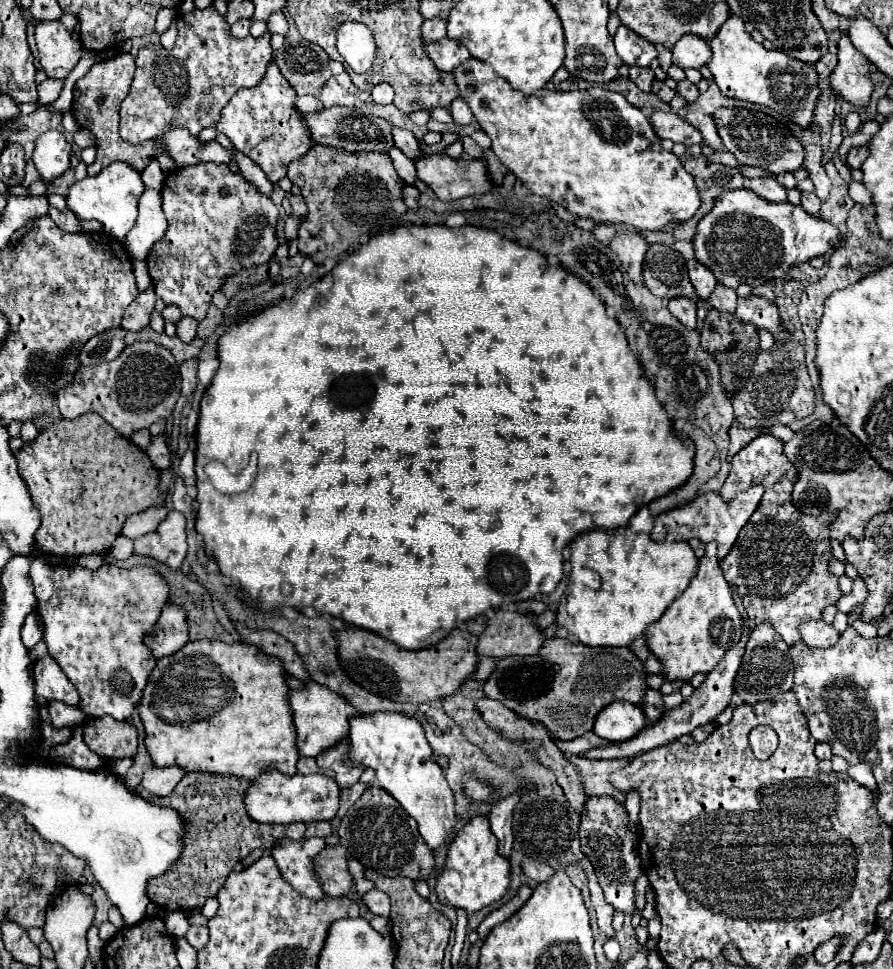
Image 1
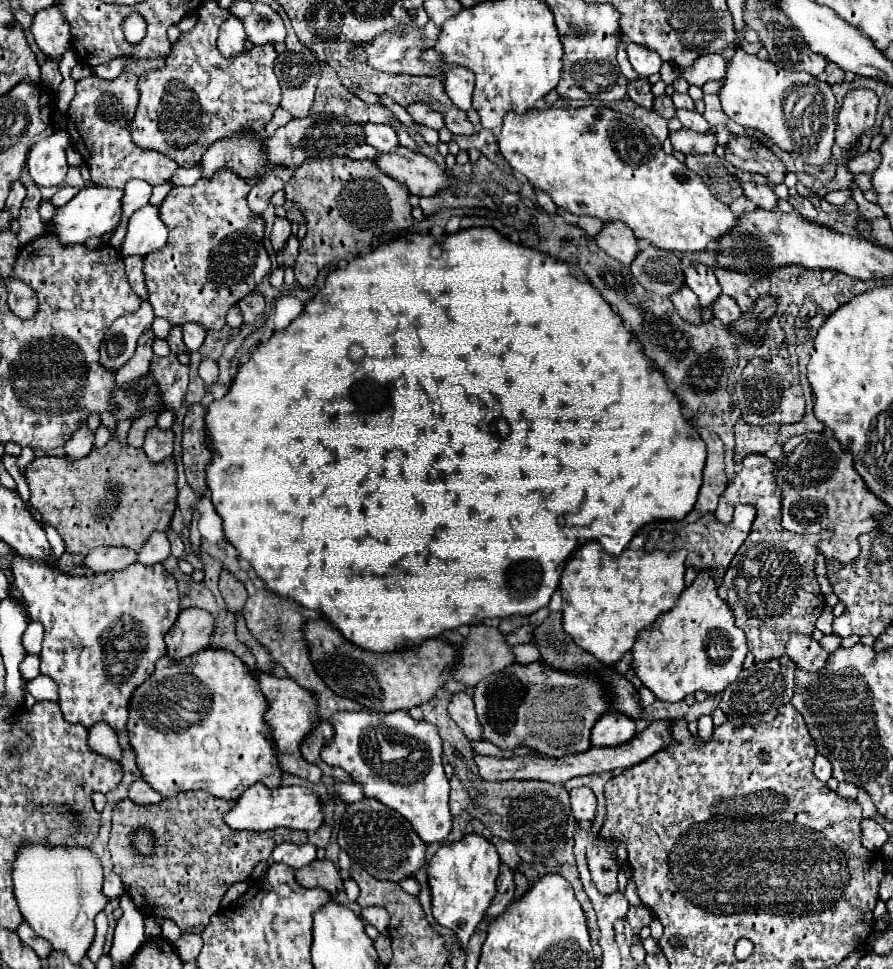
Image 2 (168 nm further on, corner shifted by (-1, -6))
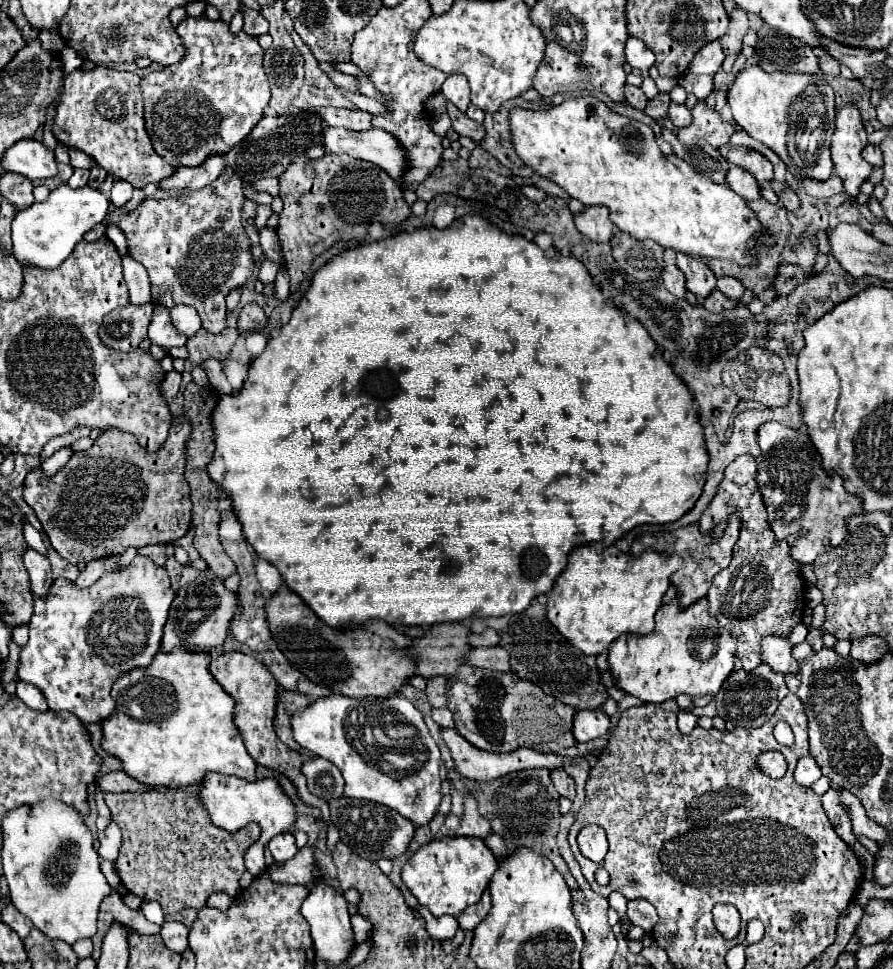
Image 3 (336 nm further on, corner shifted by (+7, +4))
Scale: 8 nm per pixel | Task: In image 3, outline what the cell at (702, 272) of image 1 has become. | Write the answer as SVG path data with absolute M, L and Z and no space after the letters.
M677 253L677 267L683 271L687 279L687 289L695 297L705 299L715 289L717 279L701 257L685 257L685 253Z

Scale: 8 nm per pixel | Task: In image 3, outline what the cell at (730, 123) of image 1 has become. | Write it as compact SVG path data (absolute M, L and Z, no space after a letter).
M721 145L719 151L723 153L723 157L733 163L739 165L743 169L747 169L759 183L763 181L771 181L773 179L773 165L769 163L767 157L763 157L761 153L747 149L747 147L737 147L737 145Z

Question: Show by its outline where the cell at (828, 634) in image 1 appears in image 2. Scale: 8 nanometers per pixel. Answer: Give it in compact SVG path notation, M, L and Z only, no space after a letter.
M795 633L789 637L789 641L785 643L785 655L803 671L819 671L821 667L825 667L827 661L827 653L821 649L821 645L811 639L805 637L801 633Z

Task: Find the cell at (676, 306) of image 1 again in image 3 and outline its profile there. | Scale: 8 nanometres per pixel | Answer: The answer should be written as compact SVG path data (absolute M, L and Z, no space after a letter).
M667 265L663 269L663 285L665 289L669 289L669 293L673 293L675 297L685 297L687 289L685 289L685 277L683 273L679 271L677 265Z

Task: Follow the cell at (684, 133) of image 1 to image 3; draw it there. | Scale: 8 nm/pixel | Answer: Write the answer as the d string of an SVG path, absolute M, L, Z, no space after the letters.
M699 101L691 113L693 113L693 123L689 127L677 129L677 139L683 145L721 147L729 143L729 135L735 131L735 127L721 121L719 113L711 109L711 105L707 105L705 101Z

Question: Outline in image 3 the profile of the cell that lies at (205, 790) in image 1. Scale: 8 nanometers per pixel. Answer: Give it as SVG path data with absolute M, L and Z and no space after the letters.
M155 789L145 795L133 795L133 793L105 793L105 803L111 809L111 815L115 823L123 831L123 845L119 849L119 857L115 861L115 869L121 877L121 885L141 897L141 899L153 899L159 901L165 915L175 915L183 909L201 909L205 907L205 901L211 893L223 891L231 897L235 897L241 887L239 879L245 873L243 855L249 845L253 845L261 829L257 823L249 823L237 833L229 833L225 829L217 829L209 821L205 805L201 805L201 795L197 789Z

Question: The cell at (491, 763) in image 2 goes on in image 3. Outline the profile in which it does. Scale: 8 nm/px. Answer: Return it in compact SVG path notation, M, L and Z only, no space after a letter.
M441 729L441 737L443 741L449 745L451 749L451 755L453 755L453 761L455 761L455 767L461 775L469 777L469 779L475 779L475 781L493 781L497 777L503 777L507 773L515 773L515 771L523 771L523 769L535 769L535 767L545 767L545 769L559 769L559 767L565 767L565 765L571 765L571 763L577 763L577 761L589 761L589 759L597 759L599 757L599 751L593 751L593 753L587 753L587 755L577 755L577 757L559 757L559 755L553 755L553 753L537 753L533 749L515 749L513 753L481 753L481 749L473 749L473 745L469 745L469 741L465 741L465 737L459 735L457 729Z

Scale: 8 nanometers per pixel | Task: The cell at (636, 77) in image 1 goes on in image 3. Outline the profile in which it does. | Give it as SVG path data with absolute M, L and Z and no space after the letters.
M625 85L625 97L627 97L627 103L633 105L635 109L645 109L645 105L647 105L647 97L641 91L641 87Z

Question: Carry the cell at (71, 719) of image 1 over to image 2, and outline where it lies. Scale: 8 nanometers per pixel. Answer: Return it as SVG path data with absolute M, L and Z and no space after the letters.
M97 723L97 727L89 729L89 747L113 761L121 761L121 747L117 743L117 733L105 723Z

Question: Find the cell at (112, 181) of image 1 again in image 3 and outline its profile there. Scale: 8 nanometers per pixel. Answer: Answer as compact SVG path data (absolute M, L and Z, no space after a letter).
M61 185L49 193L41 203L19 211L13 219L13 253L21 265L35 265L41 269L59 267L73 251L73 247L83 239L83 235L105 219L109 211L109 199L101 189L89 185L71 189Z

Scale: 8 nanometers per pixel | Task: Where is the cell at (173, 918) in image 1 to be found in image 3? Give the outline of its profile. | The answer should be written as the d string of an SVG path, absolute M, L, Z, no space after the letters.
M143 901L143 903L141 903L141 911L145 913L145 917L147 917L151 923L163 925L163 921L165 921L165 913L163 913L161 905L157 905L155 901Z

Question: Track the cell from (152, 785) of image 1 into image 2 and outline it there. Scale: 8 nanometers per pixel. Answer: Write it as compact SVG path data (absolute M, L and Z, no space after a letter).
M137 779L129 787L129 799L137 805L153 805L161 801L161 795L157 795L157 791L153 791L147 783L143 783L143 779Z

